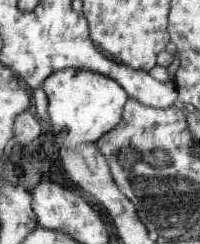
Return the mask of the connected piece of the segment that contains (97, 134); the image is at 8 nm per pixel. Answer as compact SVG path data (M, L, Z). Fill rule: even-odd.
M65 68L50 74L42 83L42 89L48 96L47 114L55 137L55 148L79 149L99 141L121 122L124 104L129 98L125 89L112 78L77 68Z

